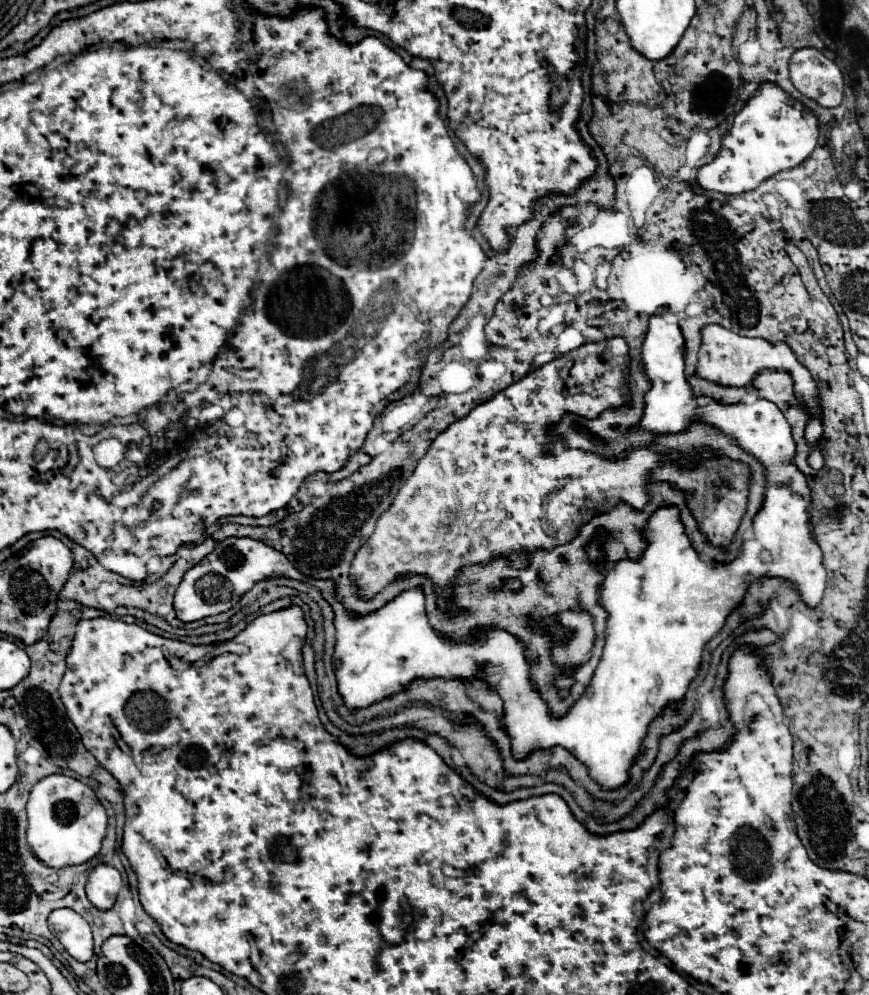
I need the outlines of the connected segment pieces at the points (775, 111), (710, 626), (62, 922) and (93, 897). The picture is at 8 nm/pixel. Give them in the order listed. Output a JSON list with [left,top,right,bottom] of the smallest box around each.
[[697,82,819,194],[175,313,827,790],[49,908,93,962],[87,864,123,910]]

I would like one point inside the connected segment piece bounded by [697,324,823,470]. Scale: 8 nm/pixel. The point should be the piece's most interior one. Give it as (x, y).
(725, 357)

